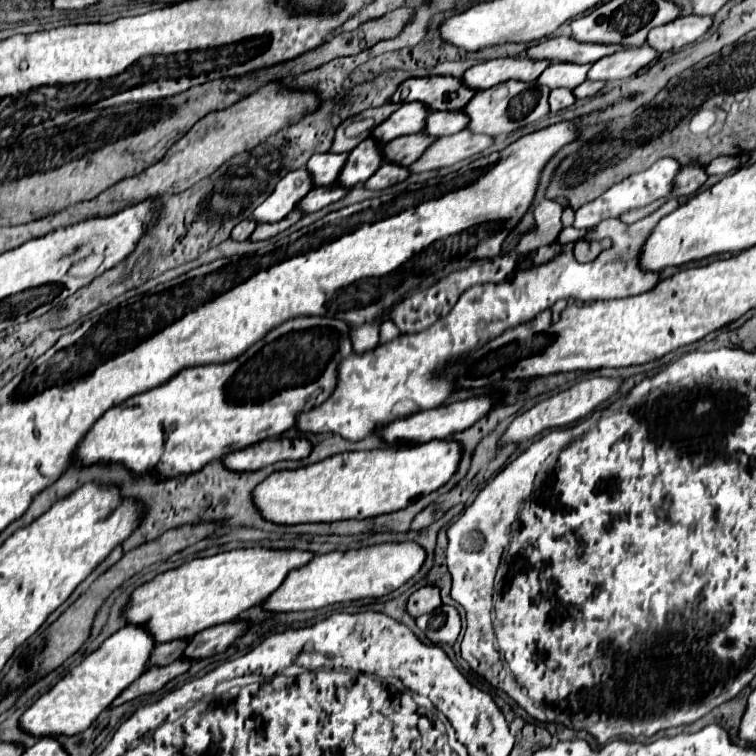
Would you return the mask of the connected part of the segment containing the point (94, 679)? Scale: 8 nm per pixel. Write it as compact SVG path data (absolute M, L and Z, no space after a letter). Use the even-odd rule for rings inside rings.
M126 625L110 635L94 653L90 653L80 665L68 671L48 693L40 695L30 709L20 717L20 729L32 737L60 737L78 735L86 731L92 721L144 671L154 649L150 633L136 625Z

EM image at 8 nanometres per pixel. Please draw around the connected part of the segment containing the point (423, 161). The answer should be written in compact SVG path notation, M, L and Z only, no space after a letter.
M460 131L456 135L440 137L432 147L426 149L426 153L410 165L412 173L422 173L422 171L432 171L432 169L442 169L450 167L454 163L460 163L472 155L482 153L494 143L492 137L486 135L476 135L470 131Z

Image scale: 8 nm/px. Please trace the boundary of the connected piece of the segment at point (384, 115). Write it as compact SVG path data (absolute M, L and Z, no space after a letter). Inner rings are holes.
M386 103L386 105L376 107L376 109L366 109L364 113L356 115L356 117L352 117L352 119L358 119L358 117L374 117L374 123L380 125L380 123L382 123L384 119L388 119L388 117L390 117L398 107L400 107L398 103Z

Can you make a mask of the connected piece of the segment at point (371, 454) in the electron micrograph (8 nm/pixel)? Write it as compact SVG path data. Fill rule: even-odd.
M428 441L410 449L374 449L332 455L320 463L292 471L276 471L254 489L254 507L276 525L332 523L342 519L368 519L400 511L422 495L440 489L460 461L456 441Z

